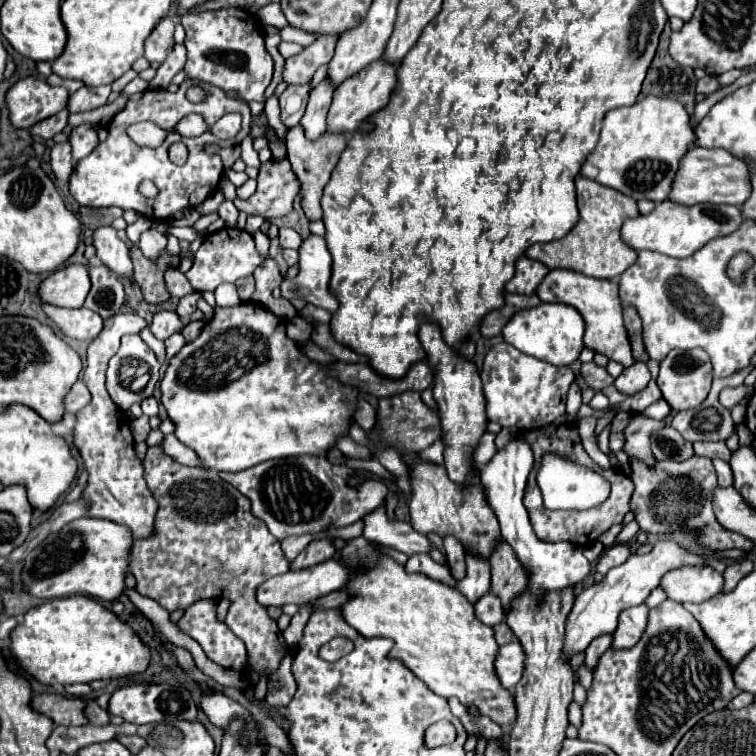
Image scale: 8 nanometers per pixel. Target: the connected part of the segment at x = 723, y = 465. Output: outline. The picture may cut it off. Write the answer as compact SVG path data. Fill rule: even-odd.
M713 460L713 466L715 466L715 470L717 470L719 486L723 486L723 488L731 486L731 480L733 480L733 476L731 476L731 468L729 468L729 464L727 464L725 460Z

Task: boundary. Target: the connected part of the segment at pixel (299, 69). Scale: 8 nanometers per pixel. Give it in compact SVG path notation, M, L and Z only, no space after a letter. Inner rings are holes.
M321 36L311 46L303 48L301 54L285 58L283 82L287 86L309 84L313 74L317 72L317 68L329 64L329 60L333 56L333 50L335 50L335 42L337 42L335 36Z

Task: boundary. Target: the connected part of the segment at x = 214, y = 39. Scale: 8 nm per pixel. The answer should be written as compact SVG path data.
M219 8L199 14L183 14L181 24L187 32L185 72L189 78L213 84L225 92L237 92L245 102L263 102L263 92L273 78L273 60L265 50L257 18L241 8Z

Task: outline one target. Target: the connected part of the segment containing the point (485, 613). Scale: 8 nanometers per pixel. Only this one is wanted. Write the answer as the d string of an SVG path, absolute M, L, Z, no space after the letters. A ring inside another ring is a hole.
M489 590L487 596L481 596L475 602L475 614L487 626L499 624L504 619L503 604L499 604L499 600L495 600L495 596L491 596L491 590Z

